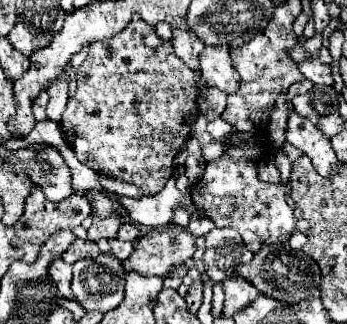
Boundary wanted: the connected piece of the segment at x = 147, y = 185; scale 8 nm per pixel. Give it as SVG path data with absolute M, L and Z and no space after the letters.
M132 16L128 26L106 40L106 44L88 46L88 58L80 66L76 82L76 96L68 100L60 128L78 160L100 176L130 182L142 188L144 194L158 194L172 176L172 160L186 146L190 126L198 116L198 86L194 72L174 54L174 46L154 32L154 26L146 24L140 16Z

